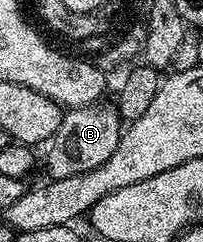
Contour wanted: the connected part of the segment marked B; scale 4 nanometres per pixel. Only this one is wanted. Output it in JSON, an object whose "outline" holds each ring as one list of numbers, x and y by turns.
{"outline":[[99,100,93,106,76,106,67,109,62,115,60,128,56,128,52,144,45,147,46,170,51,179,80,176,100,168,112,152,116,152,118,141,122,138,124,123,118,114,117,105]]}

